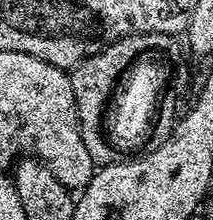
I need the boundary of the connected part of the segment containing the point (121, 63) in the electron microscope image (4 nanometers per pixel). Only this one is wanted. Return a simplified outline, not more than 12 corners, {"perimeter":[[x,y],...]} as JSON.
{"perimeter":[[127,35],[71,68],[82,141],[93,164],[117,162],[104,133],[125,69],[162,35]]}

